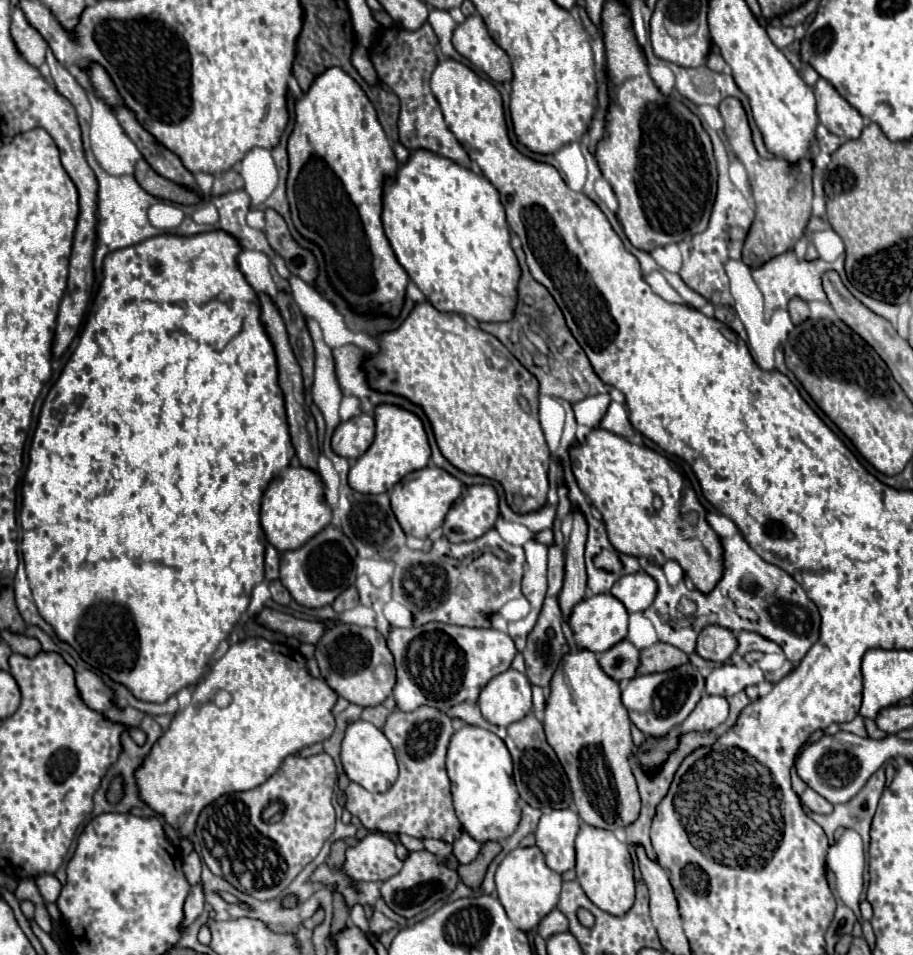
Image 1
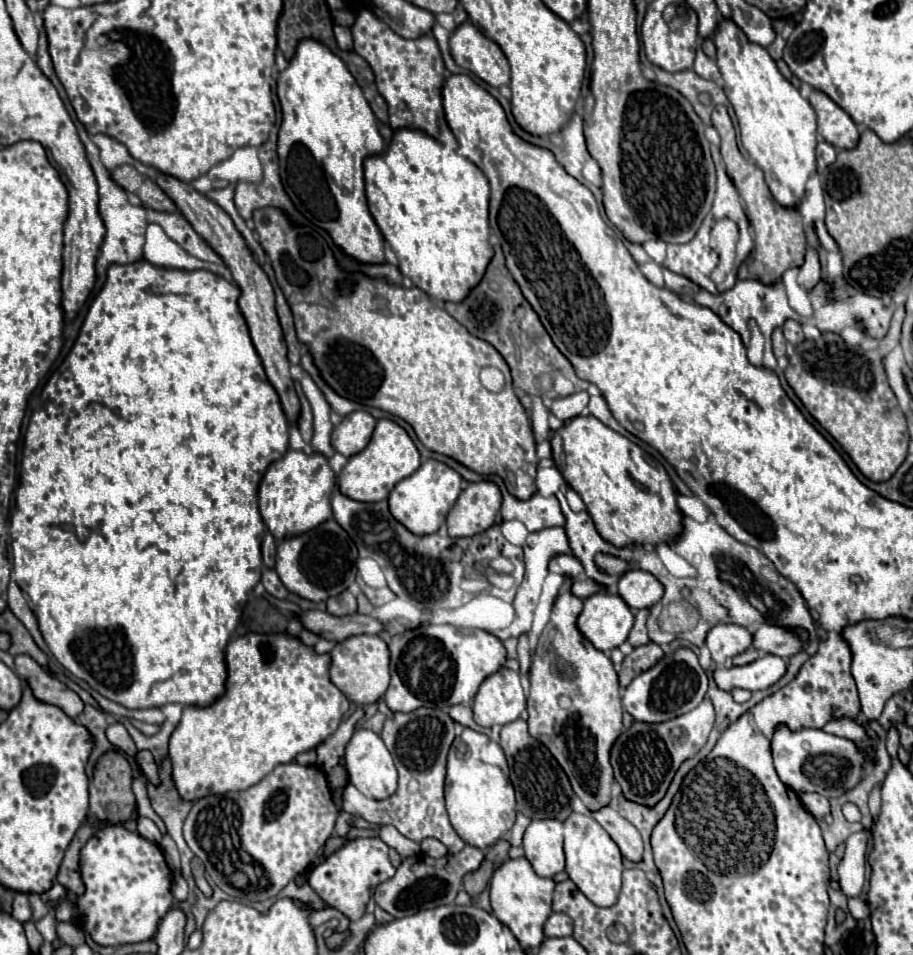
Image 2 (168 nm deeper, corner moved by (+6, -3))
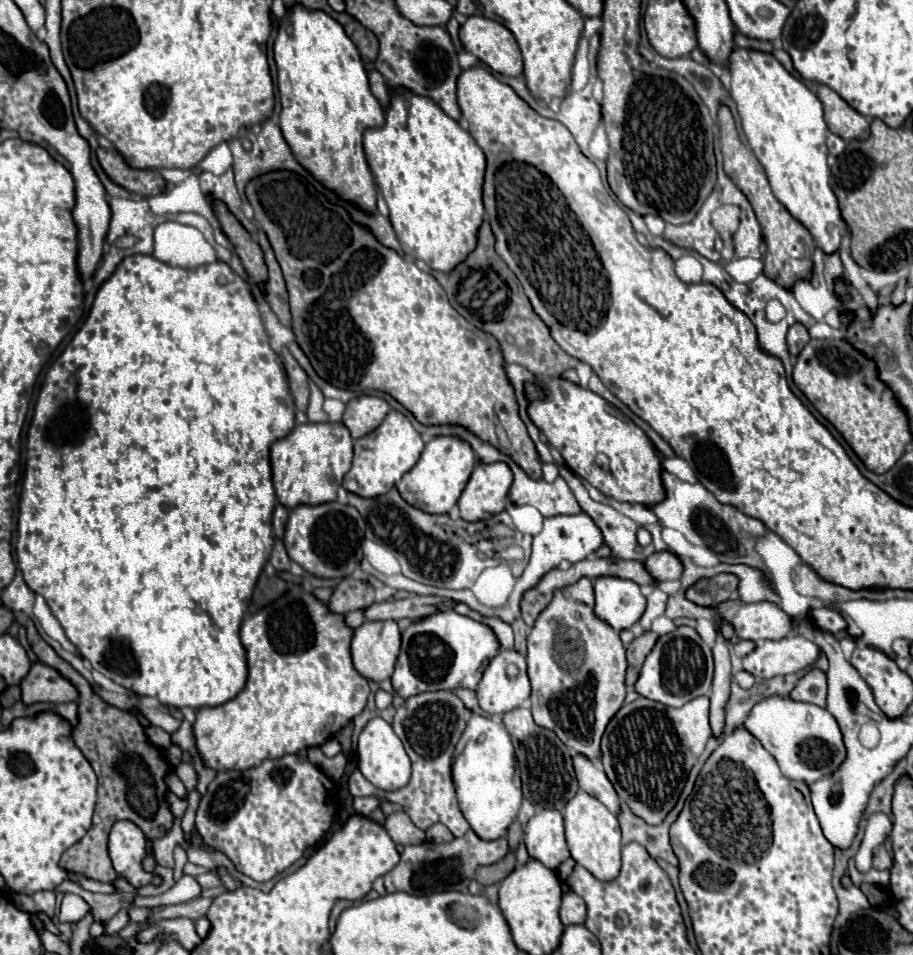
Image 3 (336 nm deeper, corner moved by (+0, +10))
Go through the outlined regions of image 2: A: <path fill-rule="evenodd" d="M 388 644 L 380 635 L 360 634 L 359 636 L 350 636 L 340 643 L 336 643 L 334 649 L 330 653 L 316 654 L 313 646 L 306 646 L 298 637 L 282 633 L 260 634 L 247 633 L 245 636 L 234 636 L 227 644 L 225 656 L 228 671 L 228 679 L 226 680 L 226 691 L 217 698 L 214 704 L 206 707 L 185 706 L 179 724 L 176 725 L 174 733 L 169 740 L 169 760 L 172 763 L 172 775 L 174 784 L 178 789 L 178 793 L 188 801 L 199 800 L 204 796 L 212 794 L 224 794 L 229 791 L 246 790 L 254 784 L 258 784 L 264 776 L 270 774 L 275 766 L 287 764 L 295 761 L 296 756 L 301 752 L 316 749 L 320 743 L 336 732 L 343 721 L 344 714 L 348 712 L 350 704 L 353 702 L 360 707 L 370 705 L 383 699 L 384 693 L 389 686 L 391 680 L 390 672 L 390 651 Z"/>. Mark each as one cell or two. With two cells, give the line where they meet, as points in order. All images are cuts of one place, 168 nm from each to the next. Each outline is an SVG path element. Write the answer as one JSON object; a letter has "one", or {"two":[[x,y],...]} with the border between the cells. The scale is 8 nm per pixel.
{"A":{"two":[[330,653],[329,677],[351,702]]}}

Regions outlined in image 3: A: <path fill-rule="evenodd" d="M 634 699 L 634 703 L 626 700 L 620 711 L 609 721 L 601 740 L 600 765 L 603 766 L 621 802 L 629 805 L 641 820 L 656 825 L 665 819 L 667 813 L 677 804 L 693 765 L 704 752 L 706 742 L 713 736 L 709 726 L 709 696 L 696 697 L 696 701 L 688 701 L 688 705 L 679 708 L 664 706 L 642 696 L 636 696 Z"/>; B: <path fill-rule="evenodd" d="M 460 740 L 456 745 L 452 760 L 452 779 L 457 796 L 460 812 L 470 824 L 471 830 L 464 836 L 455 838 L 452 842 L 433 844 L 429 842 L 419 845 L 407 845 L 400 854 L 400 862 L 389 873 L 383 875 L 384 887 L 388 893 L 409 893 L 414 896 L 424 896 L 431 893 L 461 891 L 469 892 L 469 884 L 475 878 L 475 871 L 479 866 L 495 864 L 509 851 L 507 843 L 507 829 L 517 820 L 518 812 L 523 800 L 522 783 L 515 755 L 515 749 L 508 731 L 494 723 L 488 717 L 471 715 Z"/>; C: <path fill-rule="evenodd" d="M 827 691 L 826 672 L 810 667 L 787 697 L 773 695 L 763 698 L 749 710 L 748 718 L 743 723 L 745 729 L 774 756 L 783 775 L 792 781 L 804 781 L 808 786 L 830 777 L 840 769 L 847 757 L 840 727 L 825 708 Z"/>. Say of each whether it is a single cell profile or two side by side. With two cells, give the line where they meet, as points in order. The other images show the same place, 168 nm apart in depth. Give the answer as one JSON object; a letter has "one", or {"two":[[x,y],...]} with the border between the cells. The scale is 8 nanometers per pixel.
{"A":"one","B":{"two":[[471,830],[485,840],[505,837]]},"C":{"two":[[787,697],[806,702],[824,707]]}}

